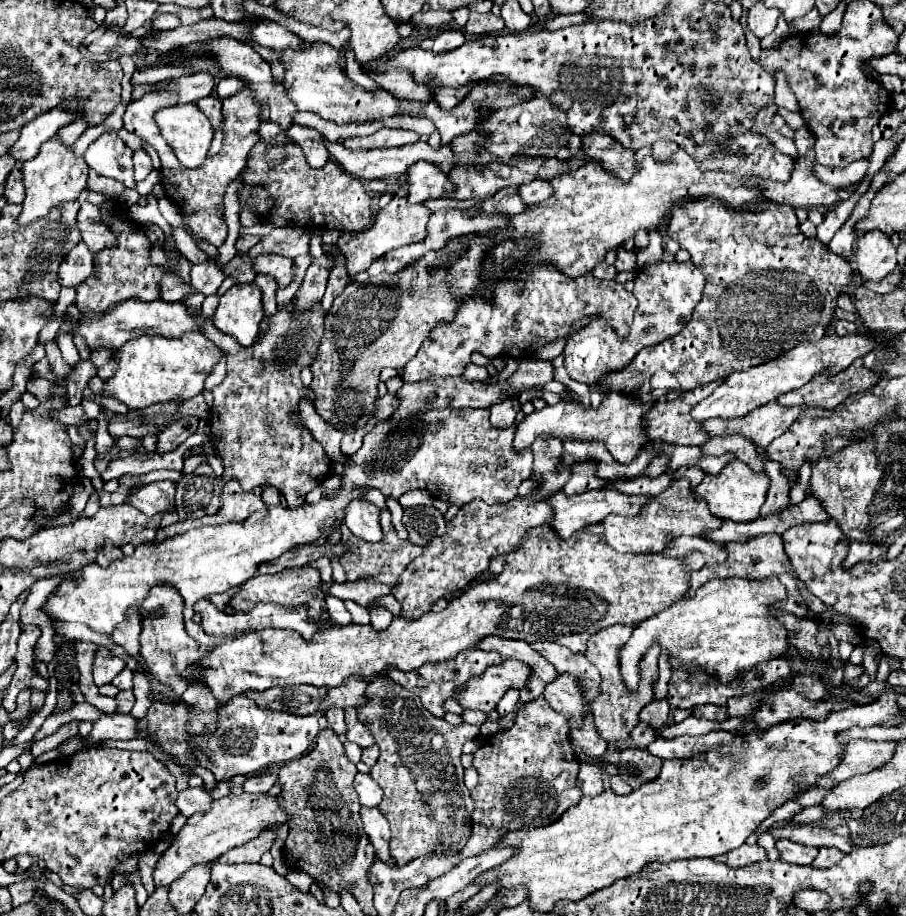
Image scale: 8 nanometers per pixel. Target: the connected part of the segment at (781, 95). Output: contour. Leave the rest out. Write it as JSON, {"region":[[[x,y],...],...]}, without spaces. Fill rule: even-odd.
{"region":[[[775,71],[773,77],[776,82],[774,103],[779,108],[785,108],[789,111],[799,111],[799,106],[795,95],[792,93],[786,77],[782,71]]]}

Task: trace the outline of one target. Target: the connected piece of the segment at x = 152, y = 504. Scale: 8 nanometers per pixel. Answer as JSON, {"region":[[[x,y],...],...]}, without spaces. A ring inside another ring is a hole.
{"region":[[[159,481],[135,487],[129,493],[129,503],[147,515],[165,513],[175,509],[175,483]]]}

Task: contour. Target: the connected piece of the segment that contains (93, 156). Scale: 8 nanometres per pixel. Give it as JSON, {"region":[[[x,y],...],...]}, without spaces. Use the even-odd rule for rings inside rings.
{"region":[[[107,131],[95,139],[85,153],[85,163],[103,177],[121,181],[125,187],[135,187],[133,151],[119,139],[117,131]]]}

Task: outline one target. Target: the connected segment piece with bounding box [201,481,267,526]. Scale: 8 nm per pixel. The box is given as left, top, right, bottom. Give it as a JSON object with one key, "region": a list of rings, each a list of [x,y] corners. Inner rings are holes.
{"region":[[[237,481],[225,483],[223,495],[221,495],[221,509],[215,515],[201,518],[203,526],[221,525],[229,521],[243,521],[255,511],[267,513],[267,505],[261,499],[261,489],[255,487],[253,491],[243,491]]]}

